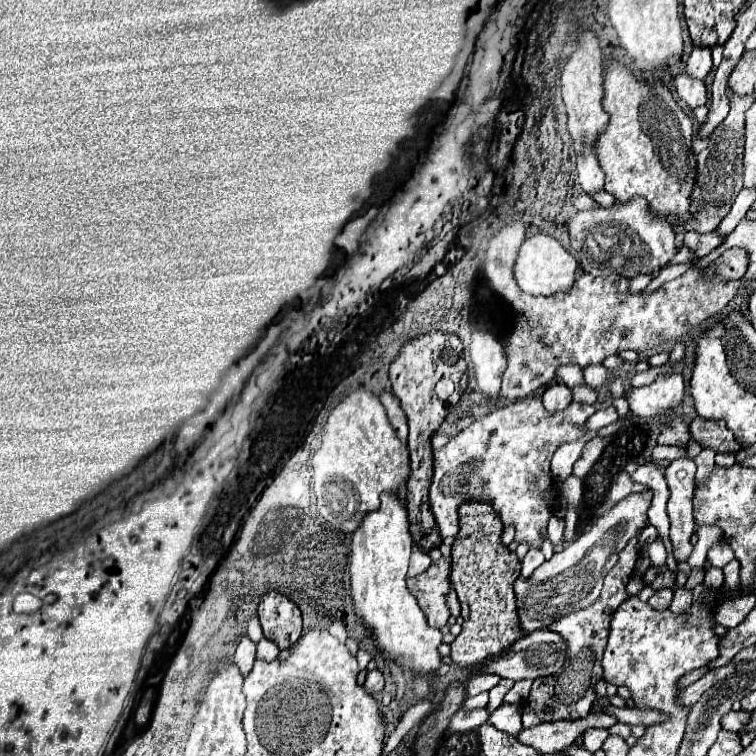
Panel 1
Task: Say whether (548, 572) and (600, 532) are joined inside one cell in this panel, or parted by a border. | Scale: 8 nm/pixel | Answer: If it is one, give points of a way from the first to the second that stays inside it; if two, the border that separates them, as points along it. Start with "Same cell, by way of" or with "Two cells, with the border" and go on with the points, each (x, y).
Same cell, by way of (571, 552)

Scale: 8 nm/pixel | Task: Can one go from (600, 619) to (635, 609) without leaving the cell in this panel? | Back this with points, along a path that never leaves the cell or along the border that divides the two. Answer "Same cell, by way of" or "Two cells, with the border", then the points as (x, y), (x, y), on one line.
Two cells, with the border (603, 679), (603, 668), (601, 663), (608, 643), (612, 616), (614, 615), (614, 612), (629, 597)

